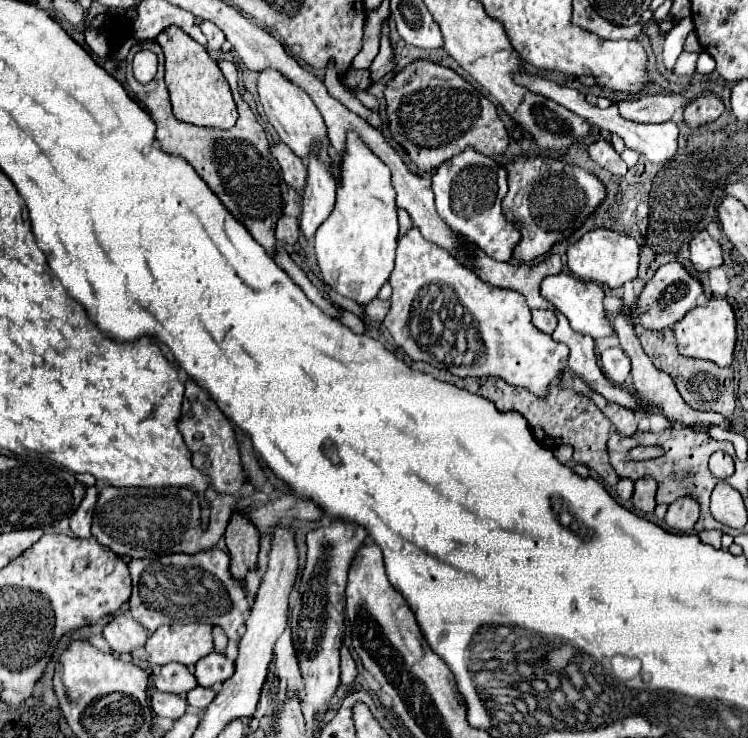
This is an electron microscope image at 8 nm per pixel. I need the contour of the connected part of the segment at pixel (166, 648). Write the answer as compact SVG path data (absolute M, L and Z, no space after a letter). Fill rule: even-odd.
M201 623L159 627L159 631L147 639L145 649L149 651L151 665L167 665L171 661L195 665L213 651L211 627Z

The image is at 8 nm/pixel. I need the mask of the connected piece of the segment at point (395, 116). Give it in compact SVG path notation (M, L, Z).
M415 59L403 67L385 87L387 127L393 137L419 167L429 173L451 159L463 147L473 145L483 155L503 155L509 135L497 115L495 105L485 99L471 83L449 67L427 59Z

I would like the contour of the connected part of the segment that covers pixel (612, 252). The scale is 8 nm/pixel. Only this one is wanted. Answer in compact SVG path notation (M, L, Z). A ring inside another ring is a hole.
M593 229L585 233L579 241L569 243L567 267L573 275L577 275L583 281L593 281L599 285L609 285L609 287L621 287L623 283L633 281L637 277L639 245L629 235L621 235L607 229Z

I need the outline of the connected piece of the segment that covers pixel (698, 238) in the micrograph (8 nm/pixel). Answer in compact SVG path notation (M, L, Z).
M703 229L691 241L691 263L697 271L709 271L711 267L719 267L723 263L719 243Z

